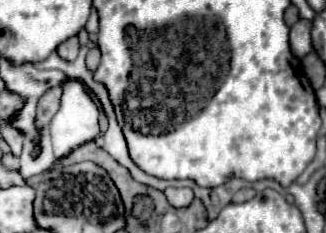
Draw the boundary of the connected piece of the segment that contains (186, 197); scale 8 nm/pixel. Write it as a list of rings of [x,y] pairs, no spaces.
[[[169,187],[165,191],[165,197],[167,201],[173,205],[173,207],[187,207],[191,201],[193,201],[193,191],[191,189],[175,189],[175,187]]]

